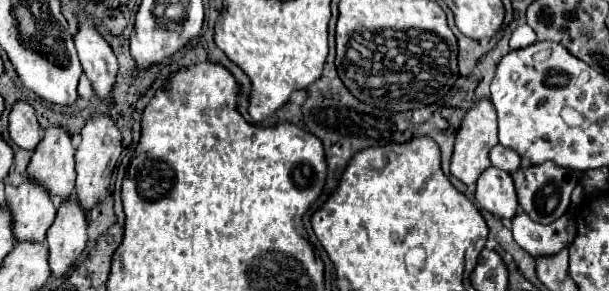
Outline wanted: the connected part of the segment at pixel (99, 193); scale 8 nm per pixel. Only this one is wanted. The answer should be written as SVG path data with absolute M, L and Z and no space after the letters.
M98 114L86 120L80 136L82 136L82 142L76 150L76 172L78 172L76 198L82 204L82 208L94 208L100 202L100 198L108 194L112 170L122 152L122 134L110 116Z

